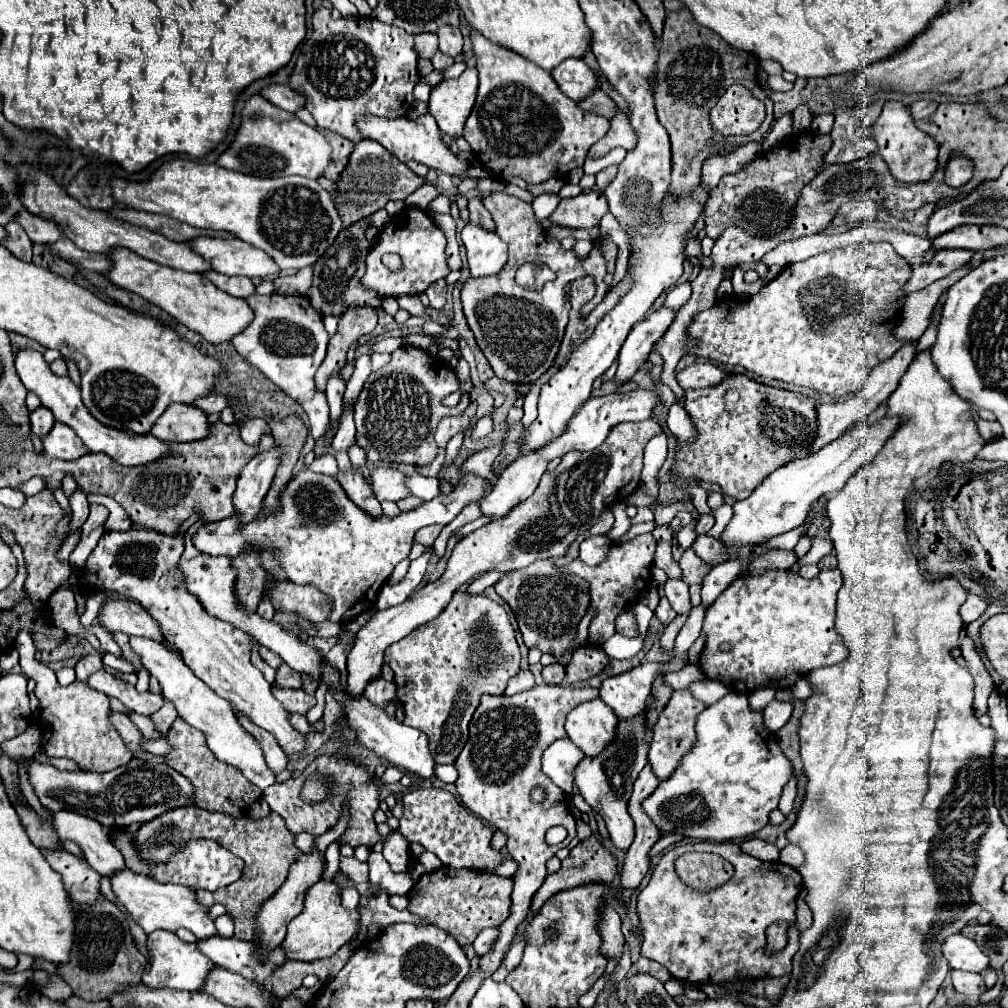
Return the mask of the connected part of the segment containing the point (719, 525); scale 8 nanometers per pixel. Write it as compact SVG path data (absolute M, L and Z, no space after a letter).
M725 503L725 505L721 505L719 509L715 509L713 513L715 513L715 525L707 531L707 535L721 541L721 533L723 533L727 522L729 522L733 516L733 507Z

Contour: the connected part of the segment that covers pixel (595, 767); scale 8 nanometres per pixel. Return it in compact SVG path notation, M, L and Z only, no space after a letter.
M637 715L637 719L619 721L617 739L609 745L609 751L603 751L597 759L583 759L575 771L575 785L579 787L581 797L597 815L605 819L611 841L621 851L627 851L635 839L635 823L627 813L627 801L639 771L647 765L647 751L645 715Z

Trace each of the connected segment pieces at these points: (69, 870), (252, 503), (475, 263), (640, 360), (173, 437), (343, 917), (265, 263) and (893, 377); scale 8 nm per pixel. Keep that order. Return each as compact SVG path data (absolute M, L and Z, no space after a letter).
M43 851L45 859L49 861L49 865L61 873L63 883L69 891L69 895L77 901L77 903L85 903L85 905L93 905L101 901L101 891L99 891L99 881L101 875L89 867L89 863L85 863L83 859L67 853L67 851Z
M273 447L271 451L257 455L247 463L237 479L237 489L233 493L233 505L235 505L235 515L239 517L239 525L247 525L257 519L261 507L263 507L263 497L271 487L273 475L277 471L279 463L279 449Z
M465 225L461 239L467 249L467 261L473 277L497 275L507 263L507 247L497 233L481 231L481 227Z
M661 307L631 329L631 333L627 335L627 339L619 351L619 357L617 357L619 367L617 367L617 373L613 379L617 385L629 383L633 379L633 375L645 365L649 351L667 331L673 317L675 317L673 309Z
M183 403L169 405L169 411L161 415L161 419L151 429L161 441L175 443L191 443L205 439L209 435L211 423L207 421L207 413L199 407L187 407Z
M319 881L309 889L305 897L305 909L287 925L283 947L289 959L315 961L331 957L345 943L349 943L353 935L359 933L359 909L345 909L341 905L341 893L343 889L333 881Z
M197 237L189 241L193 249L203 255L211 267L225 275L241 275L249 279L265 279L277 275L281 269L277 263L261 249L241 241L241 239L221 239L221 237Z
M909 343L909 345L901 347L901 351L897 351L897 355L893 355L893 359L887 359L885 363L879 363L879 365L871 371L865 387L863 387L855 397L845 399L845 401L839 401L839 403L831 403L831 405L817 405L817 437L815 437L815 441L811 443L809 453L815 453L817 449L825 447L825 445L831 443L833 439L841 437L853 423L863 421L863 419L865 419L867 415L871 415L881 403L885 403L885 401L891 397L891 393L897 389L901 377L905 375L905 371L909 369L909 365L911 365L913 359L915 359L915 343Z

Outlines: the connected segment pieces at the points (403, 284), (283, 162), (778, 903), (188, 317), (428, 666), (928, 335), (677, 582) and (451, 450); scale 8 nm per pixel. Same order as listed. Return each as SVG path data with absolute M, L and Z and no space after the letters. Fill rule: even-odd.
M407 207L403 213L395 215L389 223L389 227L383 227L379 233L379 241L371 247L367 255L367 271L363 275L363 285L369 289L375 289L381 297L397 297L397 295L419 295L423 293L431 283L445 279L449 275L447 259L445 259L445 245L447 237L445 233L433 223L433 219L415 207ZM385 253L395 253L401 257L401 269L389 271L383 267L381 257Z
M261 95L247 101L243 109L243 123L235 135L231 147L219 157L217 165L233 171L241 171L255 177L287 177L301 175L319 179L331 163L331 145L315 129L297 119L295 113L281 111Z
M699 841L699 843L685 843L677 845L671 851L667 851L661 861L657 863L647 887L637 895L637 915L641 923L641 955L647 959L653 959L661 963L675 979L679 981L691 981L691 983L725 983L733 979L761 979L761 977L781 977L791 973L791 961L793 955L799 949L799 931L795 927L795 897L803 889L801 875L779 861L767 863L759 861L739 849L735 843L711 843L711 841ZM687 851L709 851L717 853L723 859L727 859L735 873L733 877L723 883L717 889L711 889L707 893L697 891L683 883L679 875L675 873L675 859L681 857ZM775 921L787 921L787 945L769 955L765 951L767 939L765 939L765 929L775 923Z
M113 251L111 259L113 259L113 269L107 273L107 277L117 287L123 287L127 291L143 295L147 301L161 307L173 319L177 319L181 325L199 333L205 341L209 341L213 345L231 341L255 317L245 299L233 297L233 295L217 289L203 275L177 271L173 267L161 267L161 265L157 265L145 257L133 255L133 251Z
M455 591L451 603L437 619L389 645L383 661L395 671L395 685L405 711L405 725L429 735L429 751L433 753L435 763L455 763L463 745L467 743L469 721L479 707L481 695L503 695L509 679L519 673L519 645L515 641L509 615L499 603L483 595Z
M929 325L929 329L925 331L925 335L917 341L916 353L918 354L930 348L935 343L935 335L937 335L937 327Z
M667 579L665 583L665 595L677 615L689 615L691 613L691 601L689 601L689 587L681 579Z
M461 433L455 435L455 437L449 441L449 445L447 445L447 457L445 457L445 465L447 465L447 467L455 463L457 455L459 455L459 449L461 449L461 443L463 443L463 435L461 435Z

